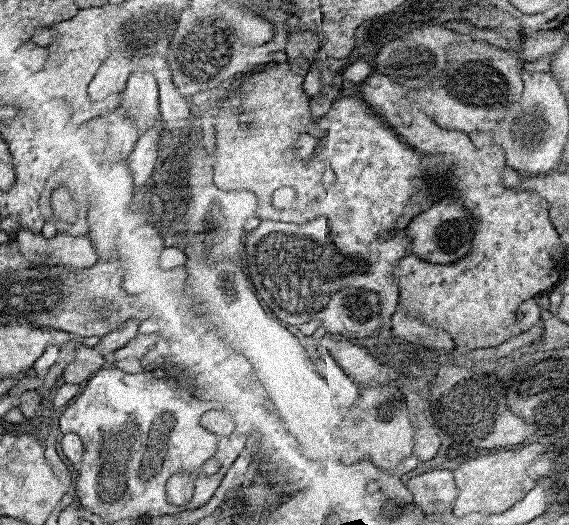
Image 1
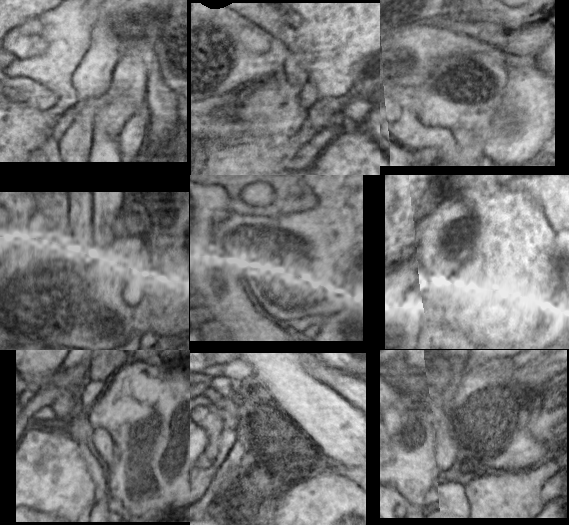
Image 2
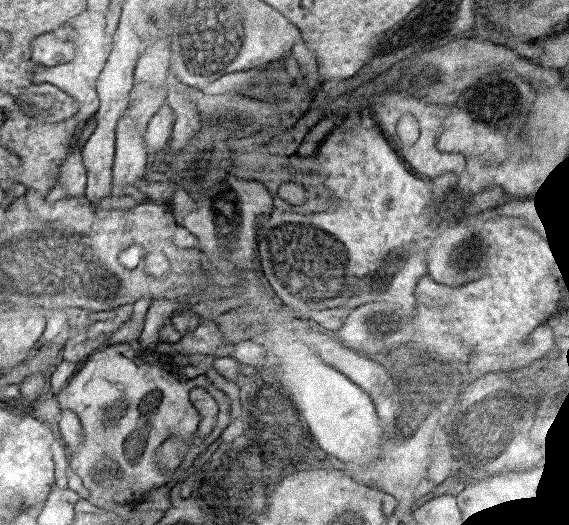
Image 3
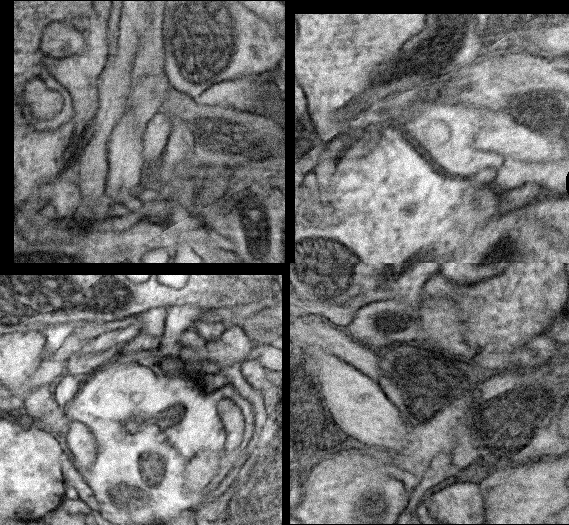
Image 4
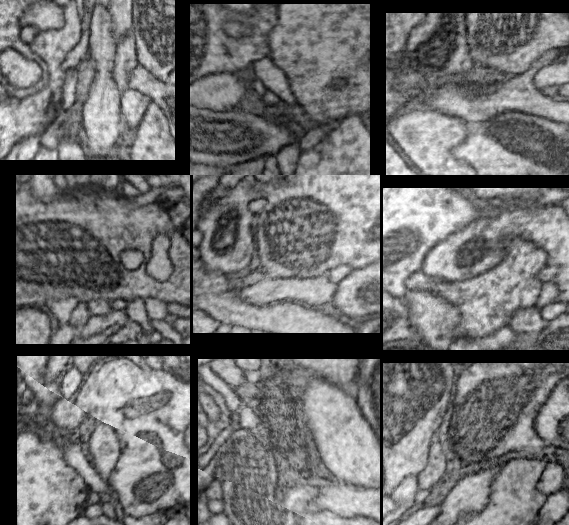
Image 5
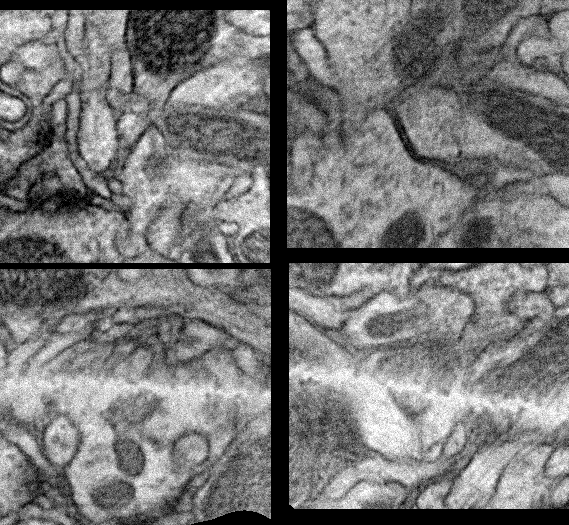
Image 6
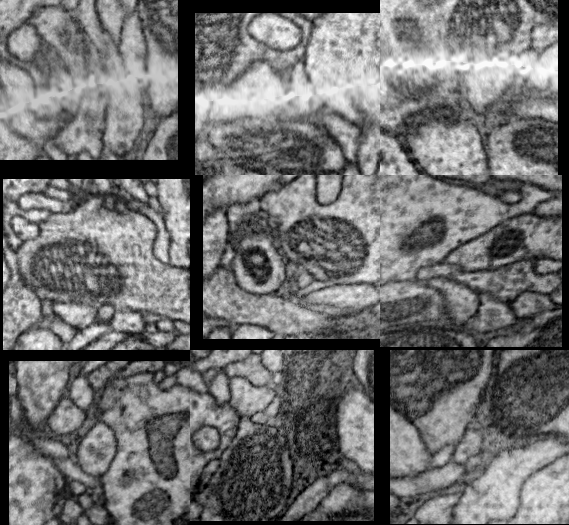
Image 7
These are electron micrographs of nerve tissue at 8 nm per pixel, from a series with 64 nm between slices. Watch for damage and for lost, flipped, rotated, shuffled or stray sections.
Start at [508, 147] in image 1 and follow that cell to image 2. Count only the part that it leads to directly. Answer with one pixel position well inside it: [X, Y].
[516, 134]

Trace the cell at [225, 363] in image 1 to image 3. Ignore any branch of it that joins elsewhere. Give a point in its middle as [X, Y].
[250, 352]

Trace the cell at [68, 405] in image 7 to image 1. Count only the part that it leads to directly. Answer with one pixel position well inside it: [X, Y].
[28, 402]

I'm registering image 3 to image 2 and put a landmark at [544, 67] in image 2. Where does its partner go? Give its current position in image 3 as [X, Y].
[566, 81]

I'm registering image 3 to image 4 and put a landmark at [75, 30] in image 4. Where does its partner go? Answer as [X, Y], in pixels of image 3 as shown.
[68, 40]

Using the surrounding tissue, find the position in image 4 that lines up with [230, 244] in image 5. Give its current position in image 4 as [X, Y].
[265, 255]

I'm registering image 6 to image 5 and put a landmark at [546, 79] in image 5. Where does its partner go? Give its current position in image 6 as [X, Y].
[526, 47]

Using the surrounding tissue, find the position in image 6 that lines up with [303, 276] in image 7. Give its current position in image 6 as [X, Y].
[261, 286]

